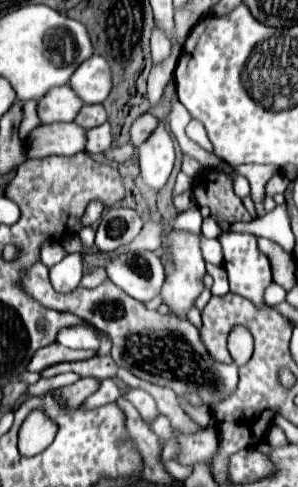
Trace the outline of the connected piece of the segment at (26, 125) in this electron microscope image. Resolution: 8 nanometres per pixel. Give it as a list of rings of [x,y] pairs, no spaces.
[[[34,100],[24,102],[24,120],[20,124],[20,138],[26,140],[30,130],[34,130],[38,124],[40,124],[40,120],[38,120],[38,114],[36,114],[36,102]]]

